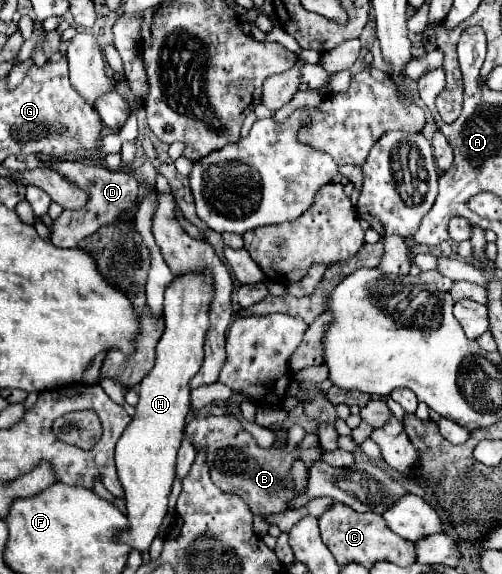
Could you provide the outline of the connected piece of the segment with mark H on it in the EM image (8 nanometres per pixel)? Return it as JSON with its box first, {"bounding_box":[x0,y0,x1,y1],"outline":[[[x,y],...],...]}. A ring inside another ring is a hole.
{"bounding_box":[115,274,211,552],"outline":[[[185,274],[175,278],[167,290],[165,290],[165,332],[157,344],[157,360],[155,366],[151,368],[151,374],[143,378],[139,384],[139,402],[137,402],[137,412],[131,420],[131,424],[125,428],[121,434],[117,448],[115,448],[115,464],[117,464],[117,474],[119,482],[125,492],[125,508],[127,508],[127,520],[129,528],[121,530],[117,534],[117,540],[131,546],[133,550],[147,552],[153,538],[159,532],[159,526],[167,514],[167,498],[171,492],[171,484],[175,478],[175,458],[177,450],[183,440],[183,428],[185,428],[185,418],[189,412],[189,380],[197,374],[201,362],[203,362],[203,338],[209,328],[209,304],[211,304],[211,278],[207,274]]]}

